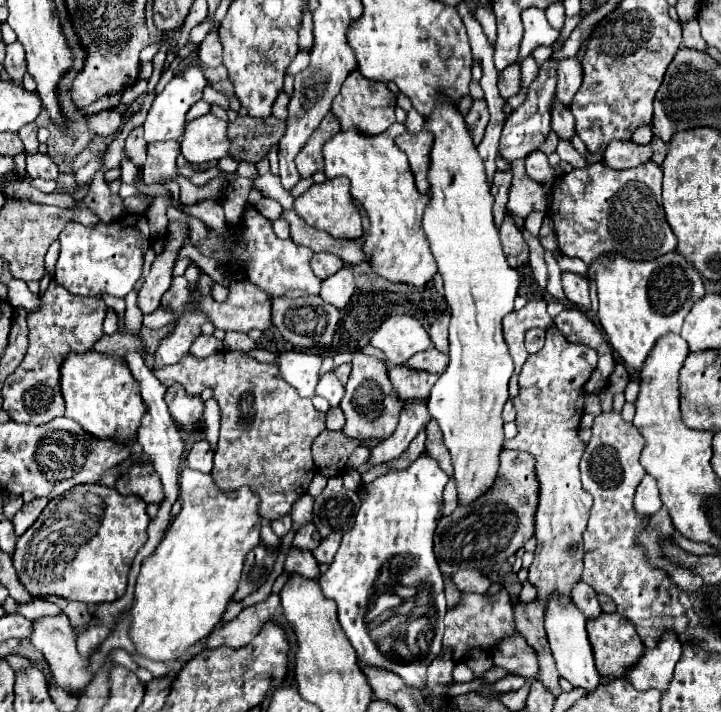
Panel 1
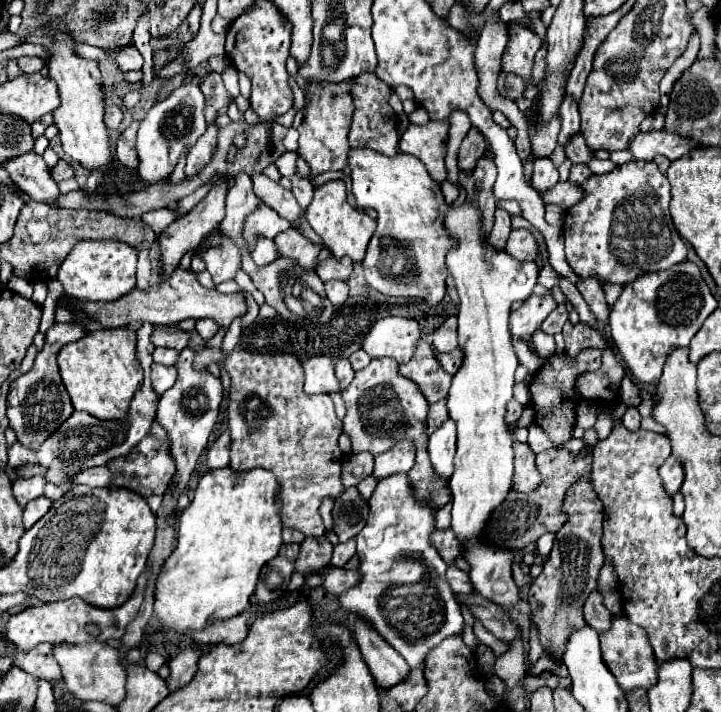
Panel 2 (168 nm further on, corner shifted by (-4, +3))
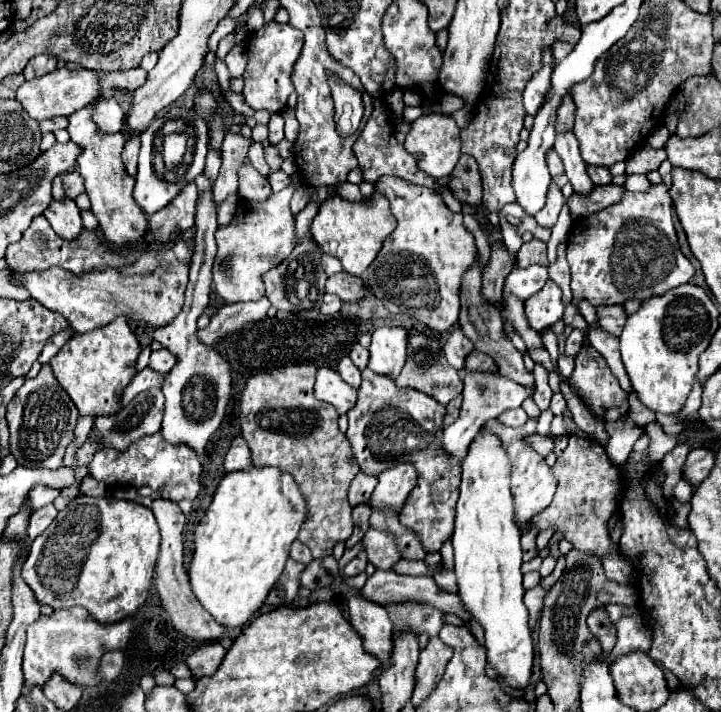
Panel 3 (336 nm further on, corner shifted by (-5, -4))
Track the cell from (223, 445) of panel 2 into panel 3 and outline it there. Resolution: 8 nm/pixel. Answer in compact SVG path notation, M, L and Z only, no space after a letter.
M237 436L233 442L231 442L231 448L225 456L225 470L227 472L233 472L233 470L247 470L251 468L251 452L249 452L249 446L245 444L245 438L243 436Z

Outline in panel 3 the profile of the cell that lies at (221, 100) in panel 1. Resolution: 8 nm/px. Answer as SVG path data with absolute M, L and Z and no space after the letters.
M251 144L247 158L249 158L249 160L251 160L251 164L261 172L261 176L269 178L271 170L269 170L269 164L265 162L265 158L263 158L263 146L261 146L261 144Z

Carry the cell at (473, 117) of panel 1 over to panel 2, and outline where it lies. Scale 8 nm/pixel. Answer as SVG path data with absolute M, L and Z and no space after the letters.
M472 127L462 141L462 147L460 147L460 153L458 153L458 167L462 171L474 169L476 161L484 155L484 151L486 151L486 139L480 133L478 127Z

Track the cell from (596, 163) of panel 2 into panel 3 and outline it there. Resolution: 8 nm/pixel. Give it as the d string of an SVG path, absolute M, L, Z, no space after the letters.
M629 174L627 176L627 182L625 182L625 188L627 190L633 190L633 192L645 192L645 188L649 188L649 180L647 176L635 176L635 174Z

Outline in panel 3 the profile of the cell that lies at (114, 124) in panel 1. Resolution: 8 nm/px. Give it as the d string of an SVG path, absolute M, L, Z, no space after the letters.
M113 98L99 100L93 110L93 122L105 134L121 132L123 130L123 116L125 116L125 112L121 110L117 100L113 100Z

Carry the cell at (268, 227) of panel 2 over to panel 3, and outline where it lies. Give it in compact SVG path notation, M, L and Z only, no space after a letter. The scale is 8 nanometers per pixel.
M295 174L293 184L289 188L269 196L269 200L265 202L249 204L247 200L241 200L235 218L227 226L217 228L215 240L219 252L213 264L213 284L217 294L227 302L259 300L259 296L265 294L263 274L281 264L293 252L297 236L295 216L289 208L289 200L297 188L303 188L303 180Z

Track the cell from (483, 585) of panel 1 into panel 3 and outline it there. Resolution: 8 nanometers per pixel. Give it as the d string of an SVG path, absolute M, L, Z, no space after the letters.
M439 570L433 574L433 580L435 584L443 590L443 592L457 592L457 580L455 580L455 574L449 572L449 570Z

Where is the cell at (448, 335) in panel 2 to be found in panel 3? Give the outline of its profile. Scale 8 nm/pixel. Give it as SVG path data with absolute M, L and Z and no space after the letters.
M457 328L457 330L453 330L453 332L449 334L443 350L445 350L447 362L449 362L457 372L461 372L461 370L465 368L465 358L467 358L467 354L473 350L473 342Z

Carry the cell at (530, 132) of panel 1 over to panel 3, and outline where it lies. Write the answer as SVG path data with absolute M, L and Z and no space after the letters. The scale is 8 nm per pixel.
M549 150L549 152L547 152L547 166L549 166L551 176L565 174L565 168L563 168L563 164L561 164L561 158L557 156L557 152L555 152L555 150Z

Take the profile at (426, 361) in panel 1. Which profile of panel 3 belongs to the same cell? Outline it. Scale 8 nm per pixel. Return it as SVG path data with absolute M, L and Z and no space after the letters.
M473 350L469 356L467 356L467 362L465 362L465 368L467 370L483 370L483 372L495 372L497 370L497 362L483 354L483 352L477 352Z

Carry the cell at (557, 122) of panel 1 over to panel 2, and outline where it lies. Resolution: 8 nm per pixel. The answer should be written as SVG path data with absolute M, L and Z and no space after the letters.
M576 133L574 137L570 137L568 145L564 145L564 151L572 163L586 163L592 157L592 151L588 149L582 133Z

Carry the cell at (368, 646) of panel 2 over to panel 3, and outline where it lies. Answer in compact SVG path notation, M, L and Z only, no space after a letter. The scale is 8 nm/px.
M349 588L347 592L349 622L363 638L365 650L377 656L383 664L389 664L393 648L393 624L381 604L369 602L361 596L361 590Z

